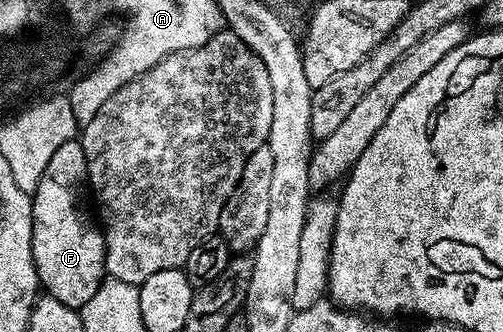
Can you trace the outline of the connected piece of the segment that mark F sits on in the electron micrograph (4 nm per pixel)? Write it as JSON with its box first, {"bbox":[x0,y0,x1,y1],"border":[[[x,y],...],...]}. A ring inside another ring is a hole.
{"bbox":[32,139,106,310],"border":[[[77,139],[64,142],[48,162],[32,193],[34,233],[32,254],[38,271],[38,283],[64,306],[80,310],[99,286],[106,270],[106,237],[82,205],[82,188],[87,187],[86,155]]]}

